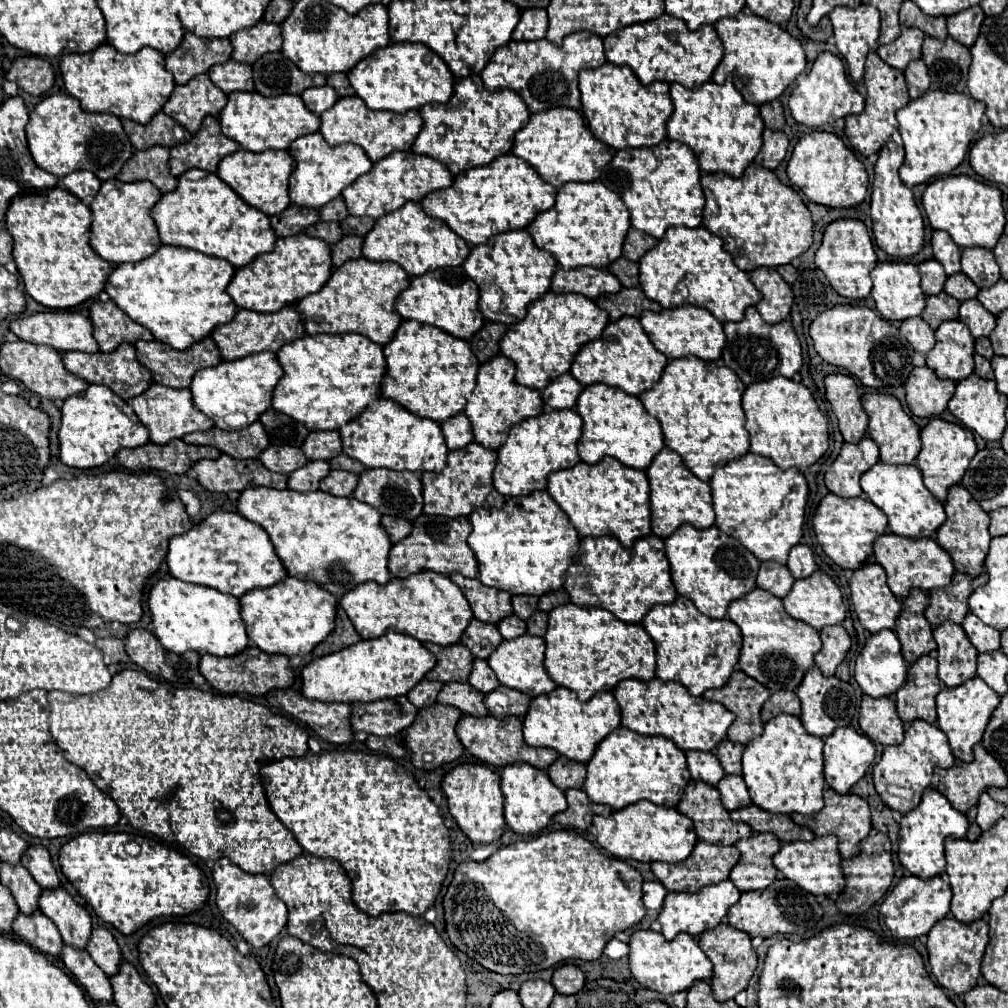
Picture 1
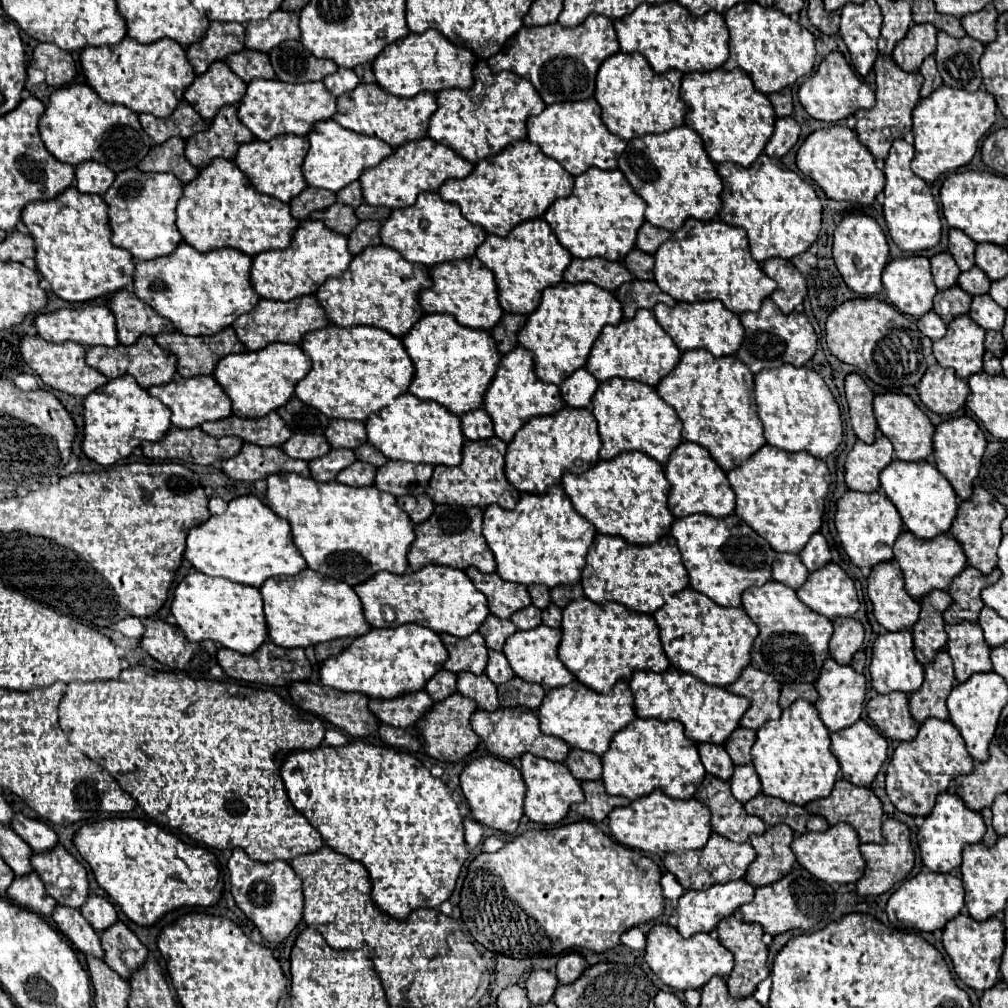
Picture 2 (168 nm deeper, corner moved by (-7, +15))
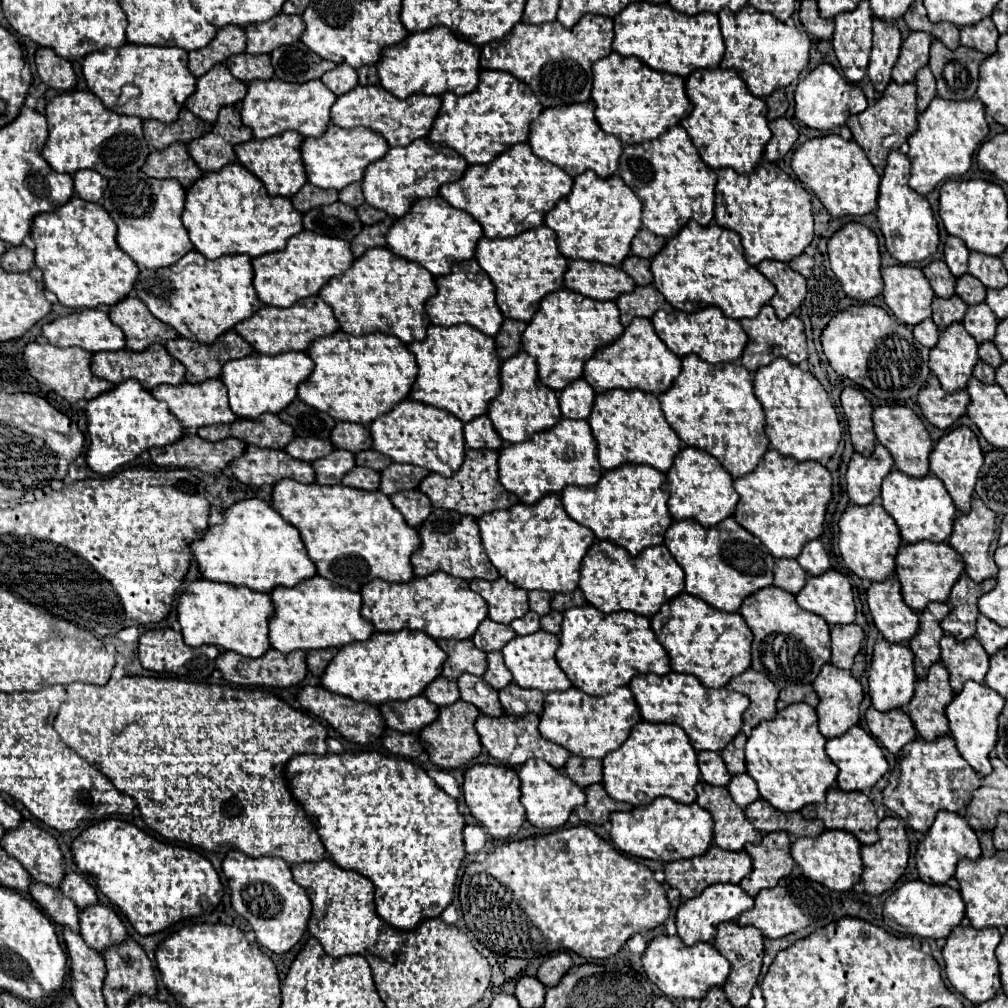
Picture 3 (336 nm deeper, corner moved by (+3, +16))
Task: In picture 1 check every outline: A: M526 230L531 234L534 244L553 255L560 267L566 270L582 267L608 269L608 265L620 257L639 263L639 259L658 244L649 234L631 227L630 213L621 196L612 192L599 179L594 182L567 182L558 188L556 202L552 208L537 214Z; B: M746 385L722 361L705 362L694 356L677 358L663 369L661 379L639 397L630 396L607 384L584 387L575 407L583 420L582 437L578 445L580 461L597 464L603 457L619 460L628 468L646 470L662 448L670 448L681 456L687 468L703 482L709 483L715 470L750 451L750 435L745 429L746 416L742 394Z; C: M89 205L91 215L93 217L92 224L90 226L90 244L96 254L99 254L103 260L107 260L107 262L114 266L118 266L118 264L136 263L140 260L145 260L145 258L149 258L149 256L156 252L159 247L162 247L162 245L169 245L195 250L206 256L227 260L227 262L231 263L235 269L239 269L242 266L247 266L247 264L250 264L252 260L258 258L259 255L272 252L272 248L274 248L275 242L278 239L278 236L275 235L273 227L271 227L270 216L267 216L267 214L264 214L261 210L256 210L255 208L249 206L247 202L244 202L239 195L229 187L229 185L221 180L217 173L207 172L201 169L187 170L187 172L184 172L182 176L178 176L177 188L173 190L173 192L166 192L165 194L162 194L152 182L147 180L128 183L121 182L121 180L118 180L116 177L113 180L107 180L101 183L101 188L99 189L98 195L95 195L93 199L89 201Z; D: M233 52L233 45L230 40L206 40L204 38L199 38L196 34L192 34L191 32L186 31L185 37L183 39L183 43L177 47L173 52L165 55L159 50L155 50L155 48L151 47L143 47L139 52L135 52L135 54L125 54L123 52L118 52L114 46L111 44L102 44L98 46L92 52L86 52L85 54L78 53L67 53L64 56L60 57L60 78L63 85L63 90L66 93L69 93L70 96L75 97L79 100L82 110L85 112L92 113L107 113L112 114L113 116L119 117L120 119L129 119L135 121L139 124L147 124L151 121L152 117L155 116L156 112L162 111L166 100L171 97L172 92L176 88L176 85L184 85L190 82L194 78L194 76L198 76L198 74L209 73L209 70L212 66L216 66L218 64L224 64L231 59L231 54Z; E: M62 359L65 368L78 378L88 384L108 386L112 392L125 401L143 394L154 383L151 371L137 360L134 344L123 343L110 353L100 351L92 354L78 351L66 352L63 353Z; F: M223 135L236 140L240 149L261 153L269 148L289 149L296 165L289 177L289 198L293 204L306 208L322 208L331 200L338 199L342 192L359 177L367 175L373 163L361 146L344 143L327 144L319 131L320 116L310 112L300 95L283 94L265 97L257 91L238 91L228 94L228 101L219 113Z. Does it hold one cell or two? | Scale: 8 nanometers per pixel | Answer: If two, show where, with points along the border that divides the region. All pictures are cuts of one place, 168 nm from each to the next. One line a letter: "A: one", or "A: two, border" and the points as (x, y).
A: two, border (630, 226), (622, 243), (622, 256)
B: two, border (639, 397), (638, 399), (642, 405), (658, 420), (662, 429), (665, 446)
C: two, border (162, 194), (151, 210), (151, 215), (162, 244)
D: two, border (166, 55), (165, 68), (176, 84)
E: one
F: two, border (317, 132), (313, 131), (298, 137), (289, 148)

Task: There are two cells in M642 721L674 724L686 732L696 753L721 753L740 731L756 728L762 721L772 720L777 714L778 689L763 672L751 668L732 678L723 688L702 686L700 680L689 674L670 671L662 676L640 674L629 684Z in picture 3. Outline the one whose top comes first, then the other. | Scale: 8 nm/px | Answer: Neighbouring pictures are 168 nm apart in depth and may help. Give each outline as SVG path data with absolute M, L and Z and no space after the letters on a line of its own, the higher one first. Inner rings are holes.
M751 668L732 678L727 685L735 692L748 696L750 705L745 713L744 730L756 728L762 721L772 720L777 714L776 701L781 689L778 689L763 672Z
M670 671L662 676L640 674L629 684L635 697L642 721L648 723L674 724L686 732L696 753L709 751L721 753L745 727L745 713L750 699L727 686L708 688L689 674Z

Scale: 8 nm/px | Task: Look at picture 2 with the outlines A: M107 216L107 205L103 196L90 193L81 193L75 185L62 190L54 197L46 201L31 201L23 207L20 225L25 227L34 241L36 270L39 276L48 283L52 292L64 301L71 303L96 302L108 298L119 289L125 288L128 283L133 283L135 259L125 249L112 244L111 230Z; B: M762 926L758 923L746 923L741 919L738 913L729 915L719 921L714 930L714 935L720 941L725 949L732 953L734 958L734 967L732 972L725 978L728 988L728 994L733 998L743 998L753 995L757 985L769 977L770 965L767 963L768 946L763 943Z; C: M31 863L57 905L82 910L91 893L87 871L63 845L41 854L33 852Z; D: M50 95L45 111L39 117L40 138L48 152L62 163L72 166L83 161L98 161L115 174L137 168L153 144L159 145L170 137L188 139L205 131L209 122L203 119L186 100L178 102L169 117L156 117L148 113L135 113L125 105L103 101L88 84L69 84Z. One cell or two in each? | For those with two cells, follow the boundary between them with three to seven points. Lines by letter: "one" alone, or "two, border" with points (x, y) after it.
A: one
B: one
C: one
D: two, border (138, 114), (139, 125), (153, 143)

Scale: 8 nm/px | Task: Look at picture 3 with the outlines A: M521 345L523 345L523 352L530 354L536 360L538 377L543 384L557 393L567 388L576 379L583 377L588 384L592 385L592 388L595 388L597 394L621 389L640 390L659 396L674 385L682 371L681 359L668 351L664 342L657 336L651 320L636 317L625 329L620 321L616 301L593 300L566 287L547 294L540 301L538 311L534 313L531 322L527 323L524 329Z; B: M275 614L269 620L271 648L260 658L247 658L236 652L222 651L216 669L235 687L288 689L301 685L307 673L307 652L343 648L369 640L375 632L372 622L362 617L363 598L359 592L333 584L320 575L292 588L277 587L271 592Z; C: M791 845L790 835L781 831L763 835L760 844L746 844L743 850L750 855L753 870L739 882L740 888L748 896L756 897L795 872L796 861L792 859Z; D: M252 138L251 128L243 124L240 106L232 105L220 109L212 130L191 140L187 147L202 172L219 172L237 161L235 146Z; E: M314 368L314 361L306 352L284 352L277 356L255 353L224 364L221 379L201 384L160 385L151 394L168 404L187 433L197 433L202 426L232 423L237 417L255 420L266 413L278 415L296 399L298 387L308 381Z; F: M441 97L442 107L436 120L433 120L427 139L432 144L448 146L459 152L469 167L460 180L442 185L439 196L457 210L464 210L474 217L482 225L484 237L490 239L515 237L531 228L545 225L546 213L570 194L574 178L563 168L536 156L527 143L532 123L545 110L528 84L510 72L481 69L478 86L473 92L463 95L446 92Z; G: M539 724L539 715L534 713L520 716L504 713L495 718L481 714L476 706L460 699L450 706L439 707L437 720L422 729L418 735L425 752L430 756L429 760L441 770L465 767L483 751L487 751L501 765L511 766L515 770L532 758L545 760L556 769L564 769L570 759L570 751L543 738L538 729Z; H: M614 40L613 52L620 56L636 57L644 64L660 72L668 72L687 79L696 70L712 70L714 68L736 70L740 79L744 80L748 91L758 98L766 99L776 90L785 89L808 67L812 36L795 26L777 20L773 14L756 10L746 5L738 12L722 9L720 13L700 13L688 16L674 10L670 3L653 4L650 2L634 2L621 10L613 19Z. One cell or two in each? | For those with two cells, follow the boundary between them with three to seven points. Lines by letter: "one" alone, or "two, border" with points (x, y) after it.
A: two, border (624, 328), (614, 341), (601, 347), (584, 364), (583, 376)
B: two, border (271, 648), (273, 647), (284, 653), (302, 649), (306, 653)
C: one
D: one
E: two, border (221, 378), (227, 390), (229, 408), (236, 417)
F: two, border (526, 142), (523, 141), (511, 145), (487, 163), (469, 165)
G: two, border (481, 715), (475, 720), (474, 726), (483, 750)
H: two, border (717, 14), (725, 48), (718, 64), (719, 66)

